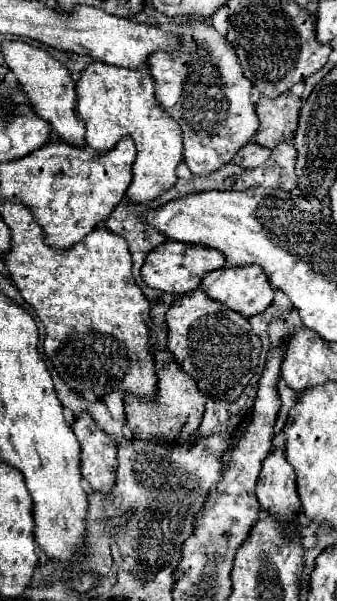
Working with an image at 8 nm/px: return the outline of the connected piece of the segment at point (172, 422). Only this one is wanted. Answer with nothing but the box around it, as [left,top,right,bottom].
[124,349,206,443]

